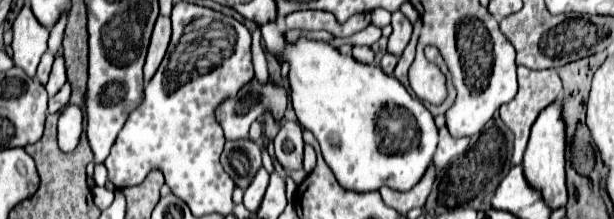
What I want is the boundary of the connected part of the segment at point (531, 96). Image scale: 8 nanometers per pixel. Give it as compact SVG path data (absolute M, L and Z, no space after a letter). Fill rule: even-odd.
M518 67L518 95L510 103L506 103L506 105L500 107L500 119L514 133L514 153L512 153L510 165L520 165L522 163L522 155L524 155L524 149L526 149L530 125L534 123L536 115L548 103L552 103L554 99L558 99L560 93L562 93L562 81L558 77L558 71L556 69L534 71L534 69L528 69L528 67Z

